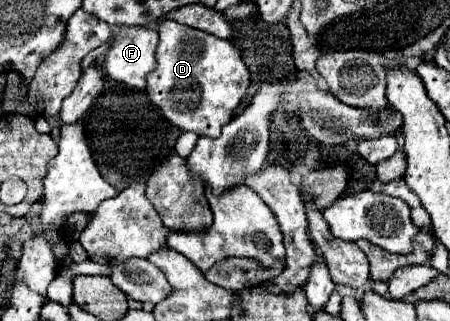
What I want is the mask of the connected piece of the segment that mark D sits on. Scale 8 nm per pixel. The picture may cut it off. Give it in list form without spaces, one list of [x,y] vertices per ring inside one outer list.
[[[161,22],[157,70],[153,70],[153,74],[149,74],[147,78],[147,94],[171,124],[199,136],[217,138],[221,134],[221,128],[233,118],[237,106],[241,104],[241,98],[249,88],[249,82],[249,70],[243,64],[239,50],[229,40],[221,40],[199,30],[189,30],[187,26],[177,26],[177,22]]]

